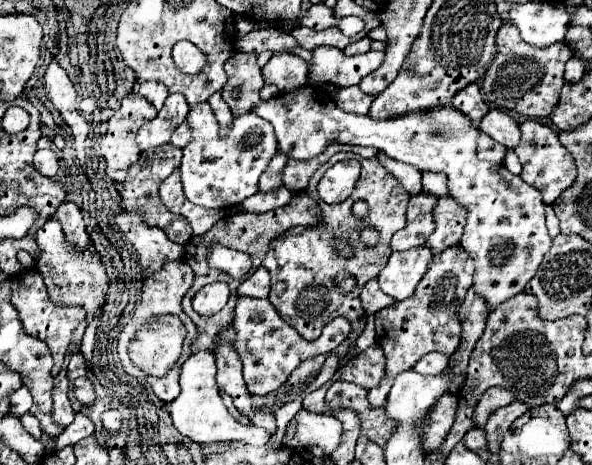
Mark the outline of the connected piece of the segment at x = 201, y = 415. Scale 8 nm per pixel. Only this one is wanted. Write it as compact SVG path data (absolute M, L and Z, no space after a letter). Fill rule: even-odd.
M211 349L193 353L181 367L181 395L169 405L169 413L173 417L175 429L189 437L195 443L229 443L229 441L243 441L253 446L264 446L271 437L265 429L251 425L245 427L239 421L231 417L231 413L225 409L223 399L219 394L219 387L215 381L217 367L215 367L215 355Z

